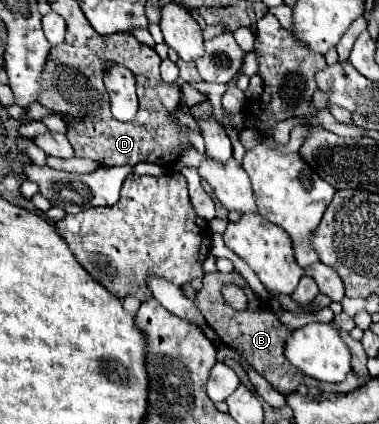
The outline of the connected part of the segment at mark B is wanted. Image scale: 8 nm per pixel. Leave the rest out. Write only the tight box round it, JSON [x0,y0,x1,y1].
[196,271,314,393]

